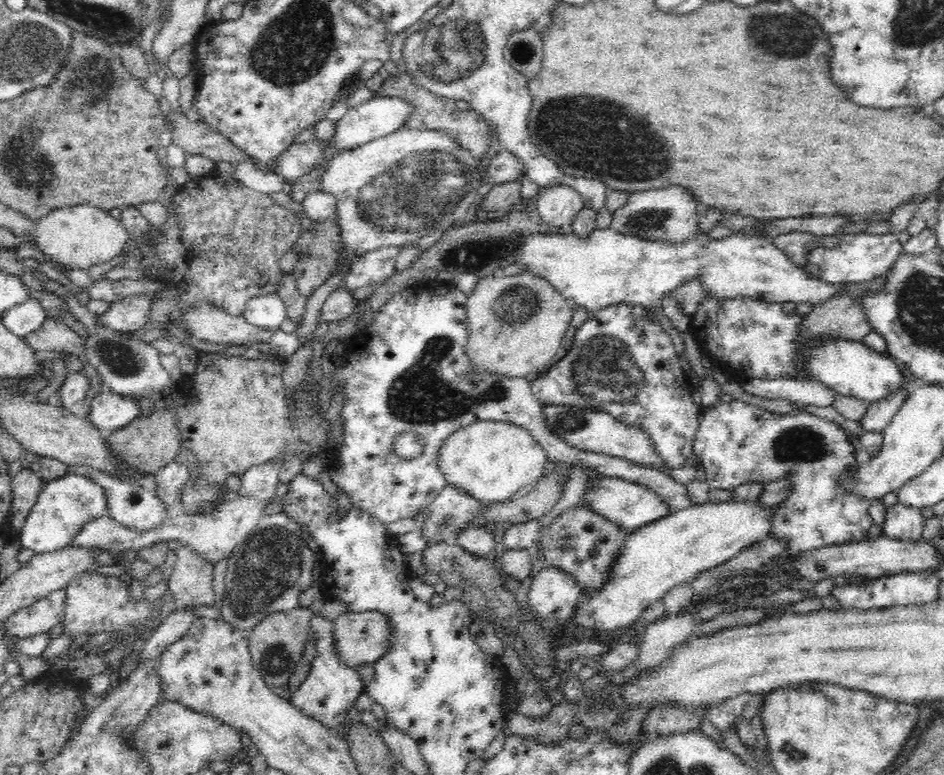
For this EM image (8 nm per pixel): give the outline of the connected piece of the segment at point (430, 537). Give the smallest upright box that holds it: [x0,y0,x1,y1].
[421,484,481,544]

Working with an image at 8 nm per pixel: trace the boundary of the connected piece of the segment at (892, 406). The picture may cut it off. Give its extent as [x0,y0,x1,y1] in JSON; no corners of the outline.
[859,389,908,432]

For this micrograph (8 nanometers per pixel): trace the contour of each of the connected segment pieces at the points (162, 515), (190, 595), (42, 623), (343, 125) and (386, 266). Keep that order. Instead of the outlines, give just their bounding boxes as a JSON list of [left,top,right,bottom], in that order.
[[66,465,171,531],[166,545,217,607],[2,589,67,638],[326,97,418,150],[338,246,402,294]]

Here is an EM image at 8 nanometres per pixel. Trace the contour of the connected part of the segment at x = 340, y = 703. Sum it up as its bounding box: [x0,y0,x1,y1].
[291,615,366,733]

